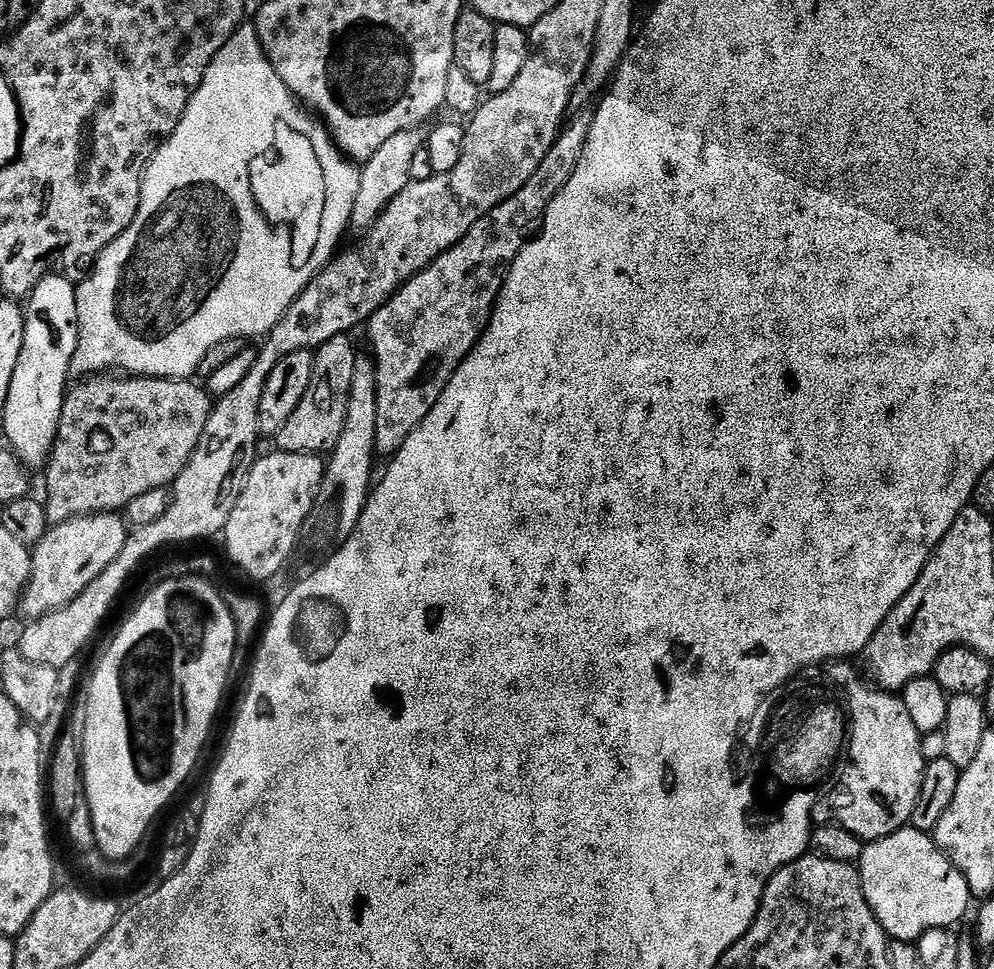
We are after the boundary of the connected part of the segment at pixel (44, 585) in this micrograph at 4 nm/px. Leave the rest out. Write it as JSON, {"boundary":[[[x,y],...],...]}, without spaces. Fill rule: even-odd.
{"boundary":[[[116,514],[76,516],[61,524],[49,527],[48,533],[31,549],[32,573],[18,605],[18,612],[28,616],[29,621],[41,620],[57,608],[65,608],[118,554],[126,542],[129,529]]]}

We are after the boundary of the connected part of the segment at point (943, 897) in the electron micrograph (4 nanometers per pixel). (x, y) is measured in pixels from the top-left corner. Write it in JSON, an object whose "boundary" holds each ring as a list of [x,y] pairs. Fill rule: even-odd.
{"boundary":[[[911,826],[900,828],[881,840],[865,843],[858,867],[866,902],[892,940],[915,942],[922,934],[926,934],[926,930],[952,928],[967,914],[968,903],[973,903],[974,900],[966,878],[940,851],[935,839],[929,833],[920,832]]]}

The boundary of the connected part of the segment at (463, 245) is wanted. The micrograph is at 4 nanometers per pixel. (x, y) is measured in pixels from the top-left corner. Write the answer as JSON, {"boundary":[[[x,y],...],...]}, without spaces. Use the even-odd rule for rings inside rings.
{"boundary":[[[588,110],[577,111],[560,129],[554,146],[538,162],[538,170],[530,174],[530,179],[518,194],[506,198],[494,210],[485,216],[480,216],[474,226],[450,250],[446,250],[426,270],[422,270],[414,278],[410,278],[399,288],[387,302],[378,309],[366,325],[370,338],[368,344],[370,355],[376,365],[376,389],[378,390],[378,424],[376,430],[377,457],[391,458],[414,434],[414,430],[434,410],[438,398],[442,398],[442,390],[454,378],[458,366],[472,353],[473,346],[480,341],[480,336],[492,317],[492,309],[500,296],[500,287],[508,274],[508,267],[518,258],[518,254],[526,243],[529,235],[528,227],[539,225],[544,218],[544,212],[554,202],[558,190],[570,182],[570,174],[578,166],[582,158],[582,150],[586,146],[586,138],[590,134],[593,113]]]}

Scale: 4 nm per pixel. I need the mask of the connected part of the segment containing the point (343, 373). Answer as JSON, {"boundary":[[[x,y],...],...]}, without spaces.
{"boundary":[[[351,335],[330,338],[314,355],[314,378],[310,378],[310,390],[306,390],[306,398],[298,402],[298,410],[290,414],[286,426],[274,438],[274,444],[282,452],[310,452],[328,454],[338,442],[342,434],[342,426],[346,422],[346,406],[350,398],[350,382],[354,378],[354,366],[358,349],[352,345]]]}

